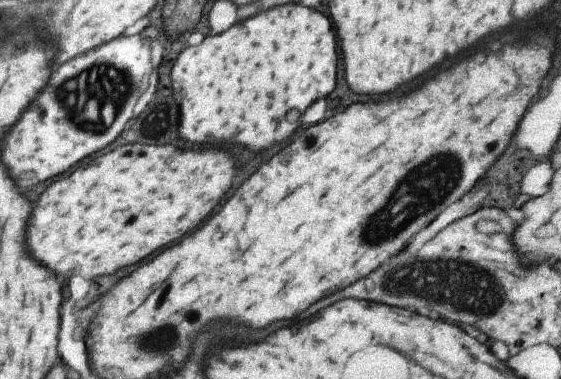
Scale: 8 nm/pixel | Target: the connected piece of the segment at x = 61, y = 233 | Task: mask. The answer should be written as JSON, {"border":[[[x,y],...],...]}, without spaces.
{"border":[[[124,145],[106,155],[94,157],[90,165],[54,181],[38,199],[28,223],[28,251],[48,265],[58,279],[82,275],[86,279],[114,273],[134,265],[162,247],[192,233],[224,199],[238,173],[236,161],[222,149],[192,147],[186,153],[174,145]]]}

